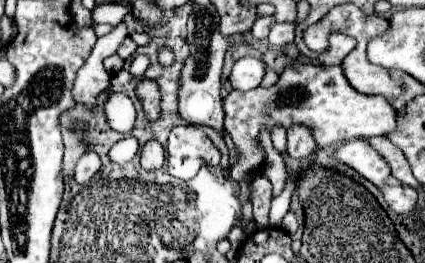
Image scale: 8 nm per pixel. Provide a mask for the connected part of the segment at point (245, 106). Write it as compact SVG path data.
M292 64L288 66L278 82L272 88L254 88L248 92L232 90L224 102L224 128L232 136L238 160L232 166L232 178L246 178L248 182L254 178L258 168L264 164L264 150L254 146L254 138L258 138L260 126L266 124L270 128L282 124L288 128L290 124L304 124L312 128L318 148L334 146L352 138L372 138L386 136L396 128L396 110L388 106L384 96L368 96L356 92L340 66L318 66L318 64Z

